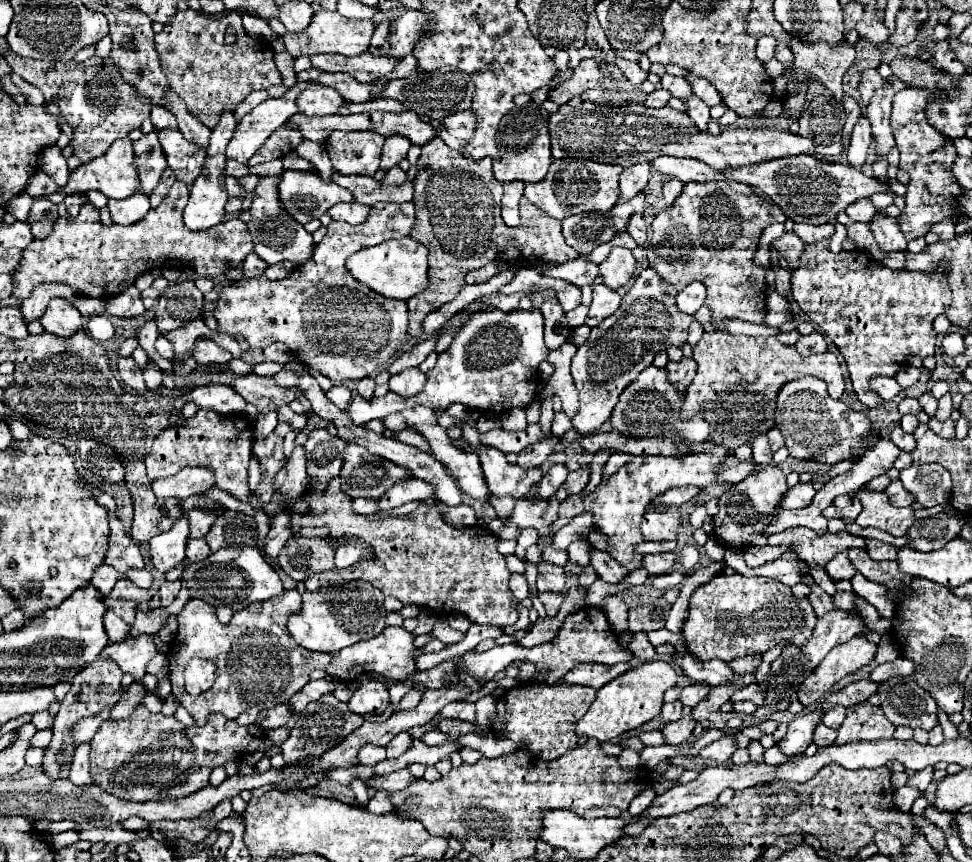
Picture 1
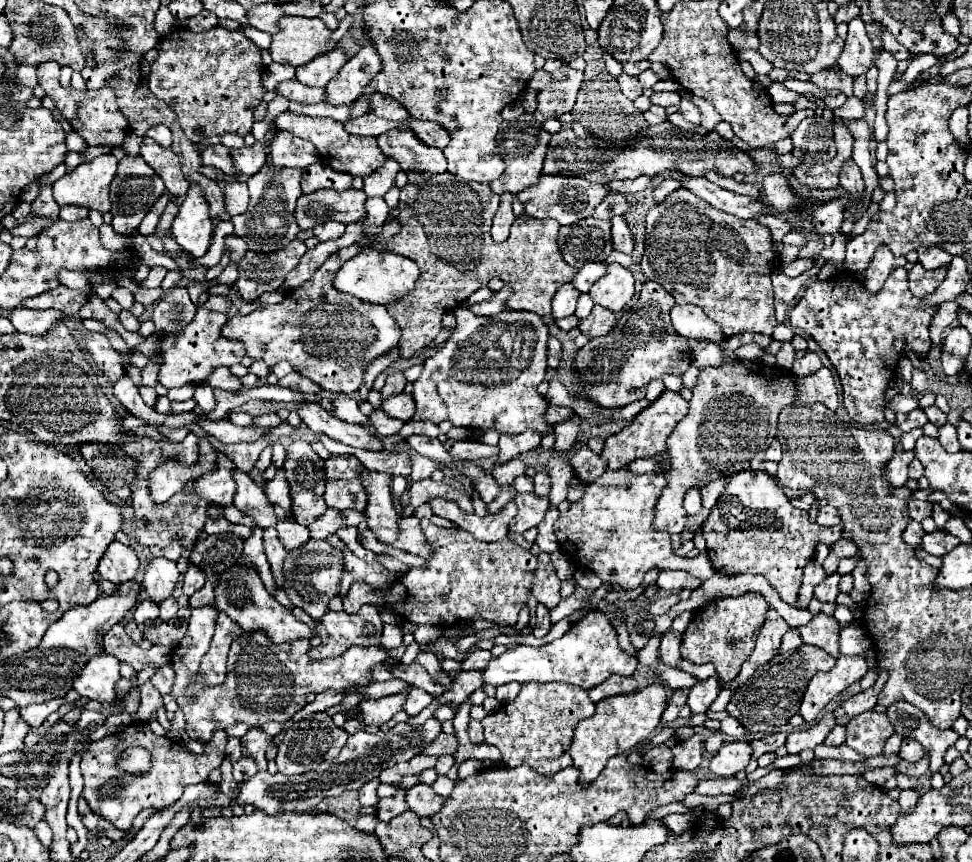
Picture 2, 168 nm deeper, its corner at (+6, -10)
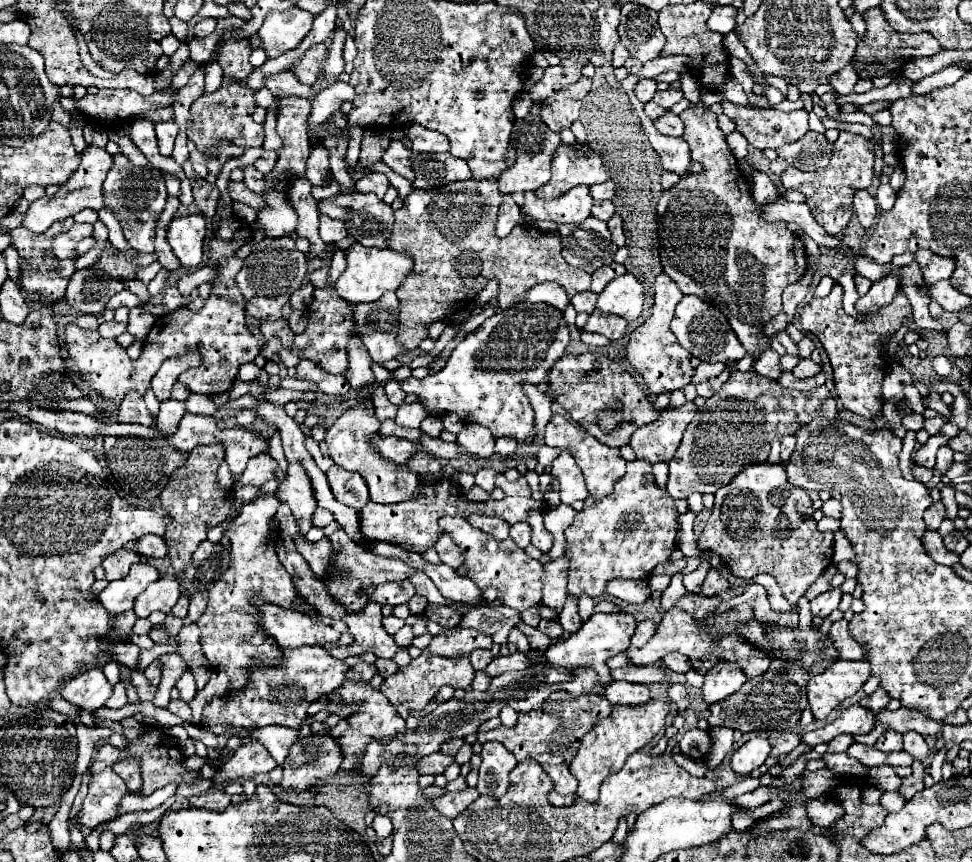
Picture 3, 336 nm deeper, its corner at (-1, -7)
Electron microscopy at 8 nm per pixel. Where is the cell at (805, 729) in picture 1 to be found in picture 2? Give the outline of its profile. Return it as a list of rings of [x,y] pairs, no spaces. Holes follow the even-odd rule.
[[[826,713],[814,727],[810,727],[806,731],[794,731],[794,733],[790,733],[784,747],[788,749],[788,753],[800,753],[804,749],[814,749],[816,745],[820,745],[826,739],[826,735],[830,733],[830,729],[834,725],[836,725],[834,715]]]

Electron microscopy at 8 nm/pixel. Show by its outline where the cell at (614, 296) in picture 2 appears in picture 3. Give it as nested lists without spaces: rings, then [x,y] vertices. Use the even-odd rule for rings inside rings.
[[[633,274],[611,280],[597,298],[597,308],[605,314],[615,314],[633,322],[641,316],[643,308],[643,286]]]

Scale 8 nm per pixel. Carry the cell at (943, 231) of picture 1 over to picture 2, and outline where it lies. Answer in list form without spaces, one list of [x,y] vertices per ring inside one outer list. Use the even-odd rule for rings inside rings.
[[[922,247],[922,249],[918,249],[918,261],[926,267],[926,269],[936,269],[936,267],[940,267],[940,265],[946,265],[946,263],[950,263],[950,259],[952,259],[952,255],[950,253],[946,253],[946,251],[942,251],[940,247]]]

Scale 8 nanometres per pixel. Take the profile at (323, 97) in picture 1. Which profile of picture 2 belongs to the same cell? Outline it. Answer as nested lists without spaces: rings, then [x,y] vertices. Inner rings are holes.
[[[284,111],[276,119],[276,127],[284,129],[284,131],[290,131],[292,135],[298,135],[302,139],[308,139],[318,149],[318,153],[320,153],[320,157],[326,165],[330,165],[334,171],[348,173],[352,177],[370,175],[386,159],[386,155],[382,155],[382,151],[376,143],[376,137],[352,135],[344,129],[344,125],[340,121],[330,119],[330,117],[310,117],[310,115],[298,115],[298,113],[292,113],[292,111]]]

